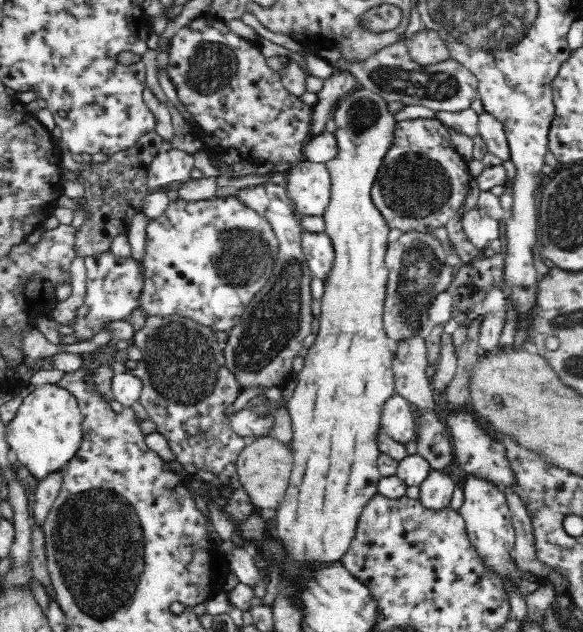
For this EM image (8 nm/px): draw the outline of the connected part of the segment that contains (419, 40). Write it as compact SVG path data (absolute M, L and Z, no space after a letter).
M430 29L414 34L408 47L411 59L420 65L434 65L452 59L445 41Z

